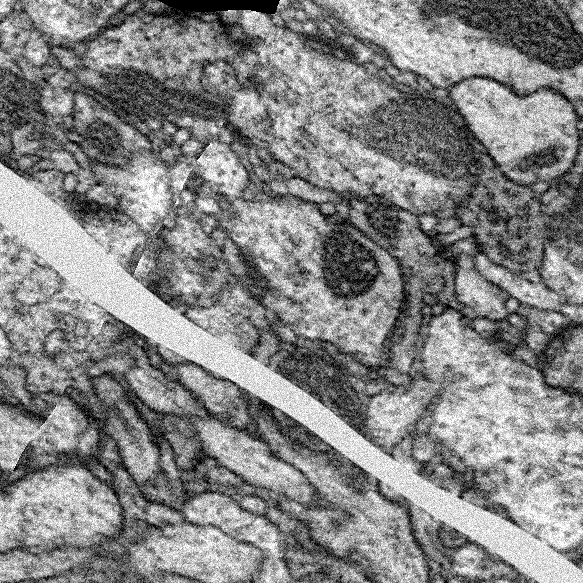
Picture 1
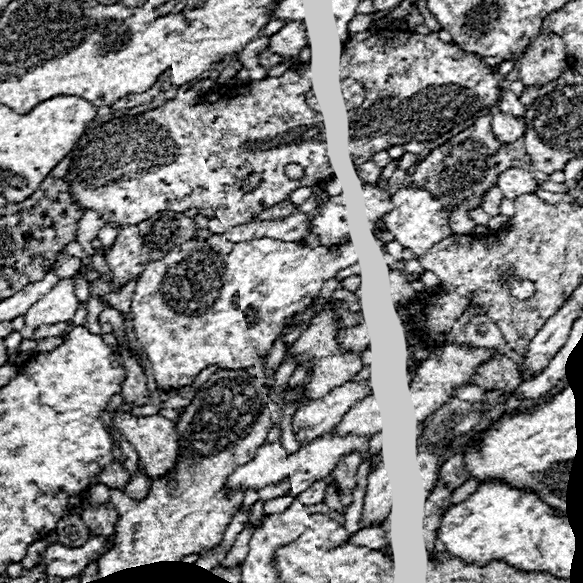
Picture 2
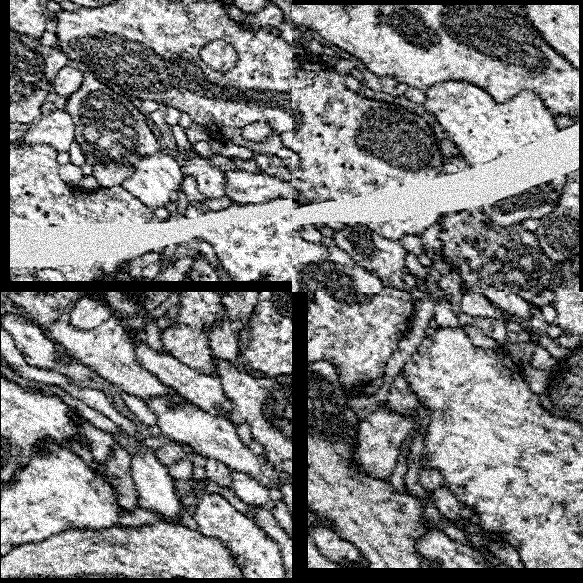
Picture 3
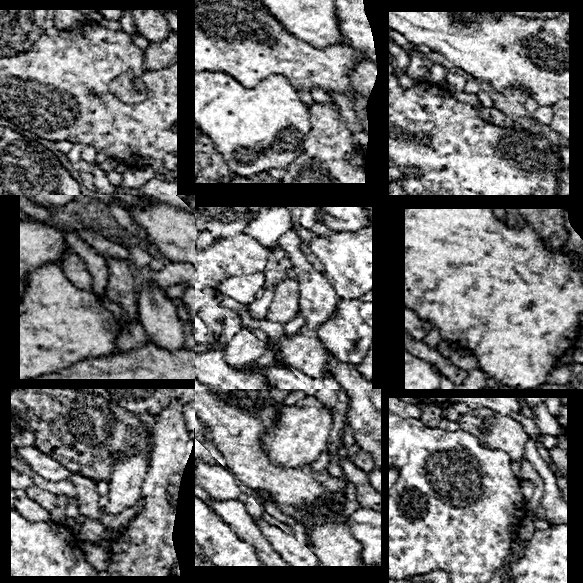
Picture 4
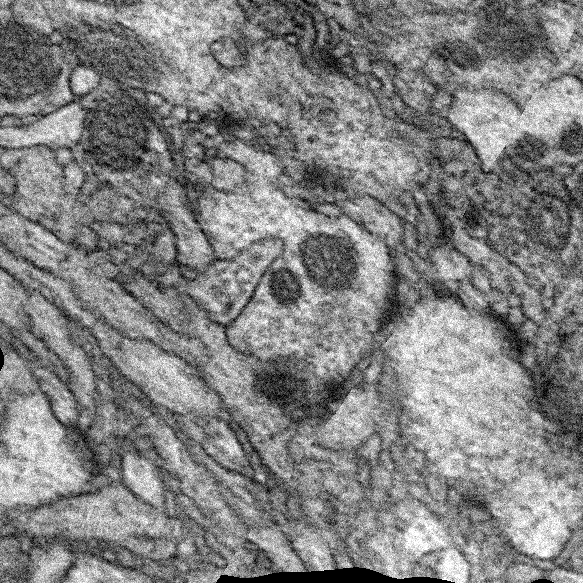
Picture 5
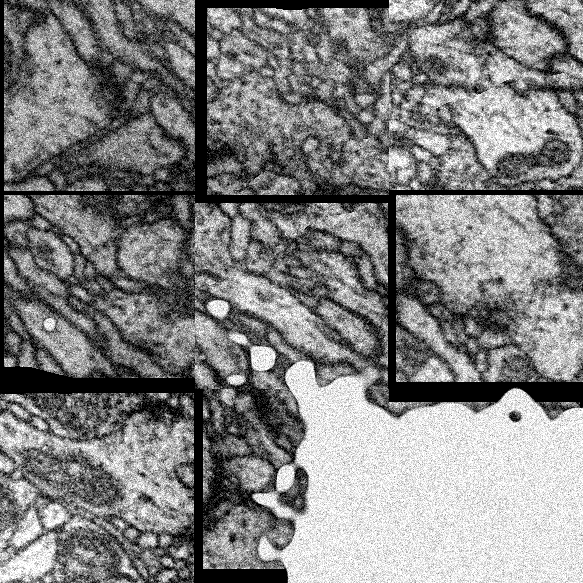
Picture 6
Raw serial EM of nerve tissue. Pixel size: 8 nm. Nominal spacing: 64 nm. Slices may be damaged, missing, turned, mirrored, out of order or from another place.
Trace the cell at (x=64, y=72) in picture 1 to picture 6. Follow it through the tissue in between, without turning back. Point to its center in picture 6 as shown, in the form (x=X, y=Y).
(x=31, y=529)

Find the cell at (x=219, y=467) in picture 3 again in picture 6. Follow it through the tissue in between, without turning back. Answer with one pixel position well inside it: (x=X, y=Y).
(x=15, y=233)

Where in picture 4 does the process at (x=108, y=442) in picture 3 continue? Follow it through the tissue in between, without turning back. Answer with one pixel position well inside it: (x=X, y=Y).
(x=97, y=265)

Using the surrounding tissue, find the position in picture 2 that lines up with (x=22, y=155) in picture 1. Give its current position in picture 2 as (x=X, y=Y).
(x=552, y=178)

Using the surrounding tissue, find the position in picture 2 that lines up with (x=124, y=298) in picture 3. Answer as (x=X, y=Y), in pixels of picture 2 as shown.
(x=441, y=313)

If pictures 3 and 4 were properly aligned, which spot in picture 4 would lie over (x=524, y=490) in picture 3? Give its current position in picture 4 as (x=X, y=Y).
(x=482, y=296)

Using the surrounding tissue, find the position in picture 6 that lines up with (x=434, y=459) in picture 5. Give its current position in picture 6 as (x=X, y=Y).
(x=448, y=288)

